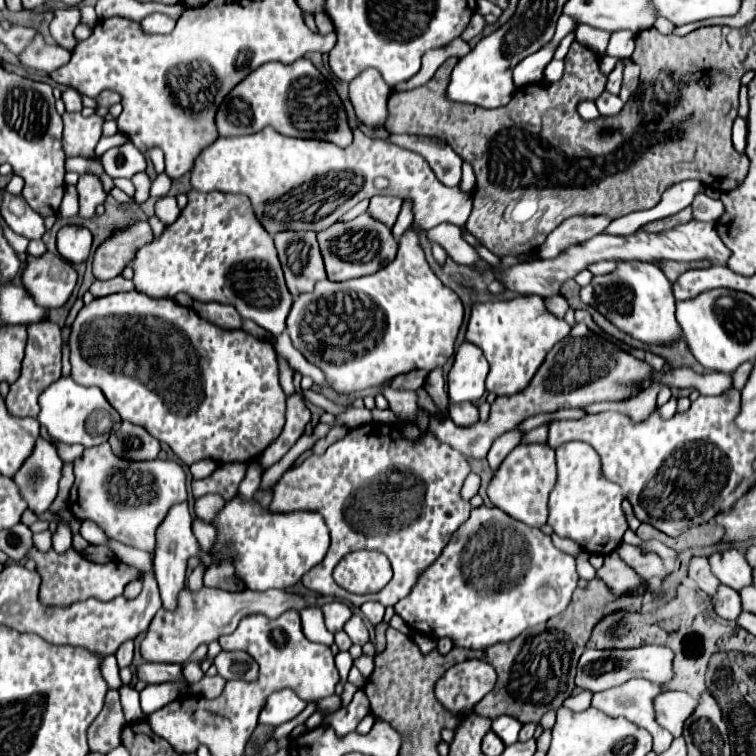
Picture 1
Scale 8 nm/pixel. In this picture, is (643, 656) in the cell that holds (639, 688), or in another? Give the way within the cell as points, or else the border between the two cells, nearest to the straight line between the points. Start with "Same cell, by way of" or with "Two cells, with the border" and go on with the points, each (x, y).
Two cells, with the border (592, 692), (603, 691), (607, 688), (615, 687), (616, 685), (625, 683), (627, 680), (633, 678), (647, 679), (648, 681), (657, 683), (661, 686)

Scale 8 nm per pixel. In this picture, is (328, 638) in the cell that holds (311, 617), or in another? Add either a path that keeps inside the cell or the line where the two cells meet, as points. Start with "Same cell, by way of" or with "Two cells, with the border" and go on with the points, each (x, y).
Same cell, by way of (317, 628)

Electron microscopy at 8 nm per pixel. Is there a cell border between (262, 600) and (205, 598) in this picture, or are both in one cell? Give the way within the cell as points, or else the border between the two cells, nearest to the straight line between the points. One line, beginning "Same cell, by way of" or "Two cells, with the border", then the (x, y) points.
Same cell, by way of (233, 606)

